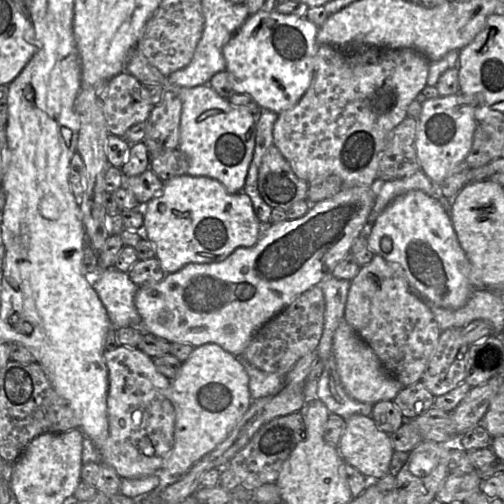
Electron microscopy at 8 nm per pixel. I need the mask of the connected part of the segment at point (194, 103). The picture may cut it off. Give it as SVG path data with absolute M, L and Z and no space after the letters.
M136 47L132 50L125 69L141 83L152 82L160 84L165 91L175 93L182 102L180 121L179 150L187 157L189 167L187 174L192 176L207 176L219 181L230 194L243 190L250 163L253 159L256 143L256 115L253 111L234 106L230 101L211 88L209 84L196 87L181 87L172 84L169 78L151 65L147 58Z

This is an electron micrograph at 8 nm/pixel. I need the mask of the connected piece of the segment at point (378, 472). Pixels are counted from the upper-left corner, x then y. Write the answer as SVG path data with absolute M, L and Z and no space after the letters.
M354 414L345 420L346 428L341 436L338 451L345 462L366 476L370 483L376 483L379 478L389 473L391 458L395 451L390 434L380 430L372 416Z

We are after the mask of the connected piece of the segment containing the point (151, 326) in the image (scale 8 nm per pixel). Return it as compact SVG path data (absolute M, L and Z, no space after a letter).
M356 186L351 188L343 188L333 197L312 204L309 211L301 218L295 220L288 219L278 223L270 223L269 225L265 226L261 237L253 247L238 247L225 260L220 262L187 264L182 269L174 273L167 274L163 280L155 284L140 286L135 294L134 303L138 313L142 318L143 330L158 337L164 338L170 343L189 343L194 348L207 343L214 343L218 344L224 350L228 351L234 356L242 355L247 346L250 344L255 333L266 322L290 305L300 294L319 284L326 276L331 276L332 271L339 261L341 261L351 251L353 244L358 237L369 229L371 224L369 224L368 218L375 202L376 188L377 186Z

